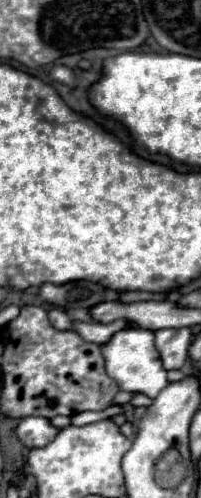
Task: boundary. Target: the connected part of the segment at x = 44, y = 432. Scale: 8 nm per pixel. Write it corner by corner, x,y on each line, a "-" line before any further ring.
25,417
17,427
17,435
25,447
35,449
53,441
57,435
57,429
49,425
49,421
43,417

